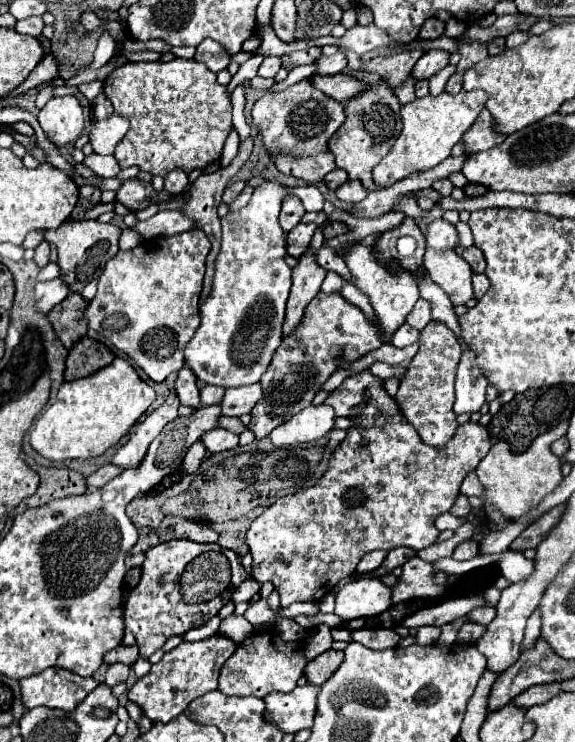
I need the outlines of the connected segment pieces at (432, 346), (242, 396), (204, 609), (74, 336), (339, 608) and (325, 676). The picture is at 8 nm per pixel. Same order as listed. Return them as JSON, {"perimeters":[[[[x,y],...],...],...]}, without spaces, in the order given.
{"perimeters":[[[[430,321],[420,331],[420,349],[416,357],[412,359],[412,365],[400,383],[396,403],[402,411],[402,415],[408,419],[408,423],[418,431],[422,441],[426,445],[432,445],[436,449],[444,449],[446,441],[454,437],[456,433],[456,415],[452,411],[454,405],[454,377],[456,377],[456,365],[460,361],[462,349],[458,345],[458,339],[454,331],[450,331],[440,321]]],[[[260,383],[258,385],[244,385],[244,387],[226,389],[224,401],[222,401],[222,415],[240,417],[244,413],[250,413],[250,409],[256,405],[256,401],[260,397],[262,397]]],[[[172,539],[172,541],[160,543],[156,547],[150,547],[144,553],[146,559],[142,563],[140,583],[130,591],[130,599],[126,603],[126,631],[124,631],[124,639],[122,639],[124,645],[134,645],[136,643],[138,649],[140,649],[140,655],[144,659],[148,659],[154,651],[162,649],[162,645],[172,635],[184,635],[188,629],[204,625],[208,619],[212,619],[222,609],[222,605],[228,603],[230,593],[246,579],[240,557],[230,549],[220,549],[228,557],[230,567],[232,567],[232,585],[222,595],[218,595],[214,601],[208,601],[208,603],[202,603],[202,605],[184,605],[184,599],[182,599],[180,589],[178,589],[182,569],[198,553],[204,553],[210,547],[216,547],[216,545],[200,545],[200,543],[194,543],[194,541],[188,541],[188,539]]],[[[72,293],[68,299],[58,303],[48,313],[48,319],[50,319],[52,327],[54,327],[58,339],[62,341],[62,345],[66,349],[70,349],[88,331],[88,325],[86,325],[86,319],[84,319],[86,305],[88,303],[78,293]]],[[[362,577],[348,583],[336,595],[336,615],[342,619],[374,617],[390,607],[390,587],[376,577]]],[[[328,649],[322,655],[318,655],[316,659],[308,661],[308,665],[304,669],[306,681],[312,685],[322,685],[324,681],[328,681],[332,677],[334,669],[338,669],[338,665],[342,663],[342,657],[344,657],[342,651]]]]}

